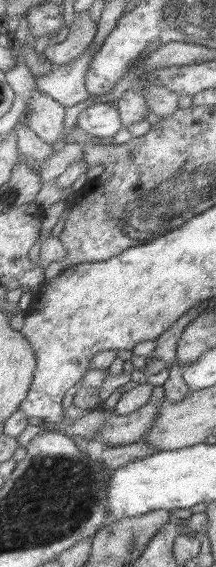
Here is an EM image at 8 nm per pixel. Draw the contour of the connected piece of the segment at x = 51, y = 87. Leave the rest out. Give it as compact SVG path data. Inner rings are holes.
M103 44L94 50L87 49L73 62L59 65L49 75L36 76L38 89L66 107L83 103L90 96L86 86L87 72L97 53L101 53L101 47Z

